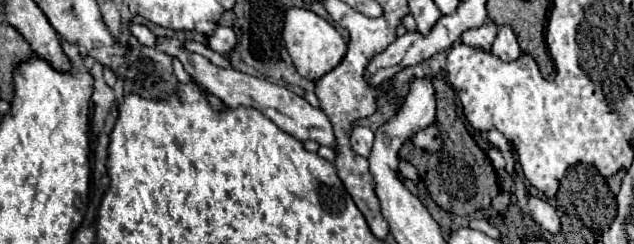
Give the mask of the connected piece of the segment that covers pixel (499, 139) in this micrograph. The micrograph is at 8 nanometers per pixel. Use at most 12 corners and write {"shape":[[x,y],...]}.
{"shape":[[501,131],[487,133],[489,143],[499,151],[511,151]]}

